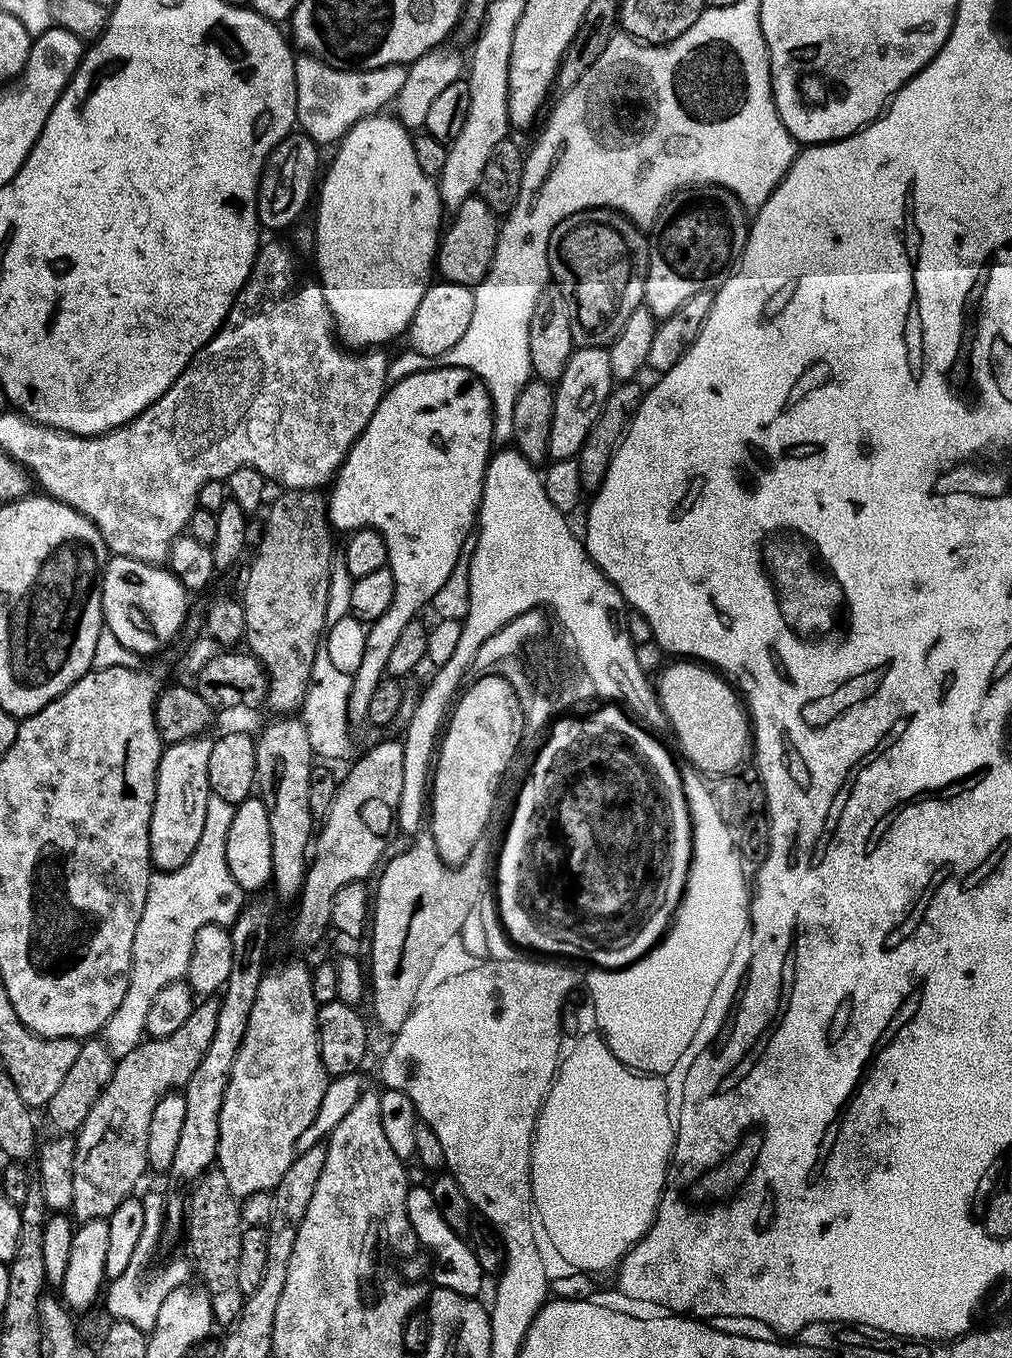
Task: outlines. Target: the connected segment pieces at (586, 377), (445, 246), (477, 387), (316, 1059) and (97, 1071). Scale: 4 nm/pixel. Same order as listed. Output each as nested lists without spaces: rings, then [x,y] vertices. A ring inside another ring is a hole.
[[[576,348],[566,362],[562,378],[554,385],[554,422],[550,422],[548,455],[552,460],[570,460],[579,457],[582,442],[594,426],[598,414],[612,393],[614,381],[610,370],[608,348]]]
[[[479,194],[466,198],[466,202],[462,202],[462,206],[451,213],[440,237],[434,265],[439,279],[460,284],[463,288],[472,288],[483,282],[492,265],[494,250],[500,237],[500,225],[496,211]]]
[[[433,366],[429,372],[415,372],[395,381],[385,391],[378,402],[378,410],[374,410],[366,430],[362,430],[348,451],[344,465],[330,485],[332,497],[329,495],[326,500],[329,525],[336,530],[341,528],[344,534],[351,534],[358,528],[376,529],[384,540],[388,551],[387,567],[392,569],[396,583],[394,602],[386,614],[367,627],[362,660],[350,680],[347,716],[351,727],[364,726],[368,719],[371,695],[385,677],[393,651],[393,648],[388,648],[388,636],[391,632],[403,632],[413,615],[412,610],[418,609],[422,601],[425,603],[445,585],[458,562],[466,536],[477,523],[480,496],[484,493],[484,475],[494,452],[493,423],[488,388],[470,370]]]
[[[292,960],[289,964],[280,964],[276,969],[265,971],[262,982],[258,986],[258,998],[254,998],[254,1010],[250,1010],[250,1023],[246,1025],[246,1038],[238,1050],[238,1058],[234,1060],[234,1070],[230,1072],[230,1082],[226,1086],[226,1098],[222,1100],[222,1114],[220,1115],[220,1137],[218,1138],[218,1170],[226,1174],[226,1186],[237,1198],[243,1198],[259,1192],[272,1192],[282,1182],[282,1174],[290,1170],[290,1162],[298,1155],[296,1143],[304,1136],[304,1131],[316,1120],[320,1107],[324,1104],[324,1095],[328,1092],[330,1077],[324,1068],[320,1057],[320,1043],[318,1042],[318,1026],[316,1025],[317,1002],[312,989],[312,973],[309,965],[300,960]]]
[[[88,1038],[80,1046],[77,1052],[75,1049],[74,1055],[68,1061],[66,1078],[62,1078],[62,1086],[54,1090],[54,1098],[50,1098],[43,1109],[42,1115],[44,1115],[44,1124],[48,1127],[49,1137],[79,1132],[80,1127],[84,1125],[86,1114],[90,1114],[94,1102],[98,1102],[98,1098],[106,1090],[110,1078],[116,1072],[117,1057],[112,1055],[103,1039]]]

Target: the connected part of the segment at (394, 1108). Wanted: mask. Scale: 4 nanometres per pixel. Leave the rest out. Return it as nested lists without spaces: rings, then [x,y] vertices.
[[[534,958],[532,963],[519,964],[488,964],[486,970],[467,972],[461,980],[451,980],[450,986],[436,988],[436,993],[429,997],[425,1005],[421,1005],[420,1012],[410,1014],[413,1021],[408,1027],[401,1027],[391,1037],[392,1045],[388,1048],[388,1053],[384,1056],[384,1061],[380,1064],[380,1076],[384,1079],[384,1084],[388,1088],[393,1088],[396,1092],[405,1092],[408,1096],[381,1095],[380,1105],[382,1106],[382,1128],[386,1133],[386,1139],[394,1149],[394,1154],[398,1159],[405,1162],[413,1159],[416,1147],[414,1146],[414,1126],[418,1123],[418,1116],[412,1109],[414,1107],[420,1111],[419,1119],[423,1123],[429,1124],[438,1134],[442,1142],[442,1150],[446,1150],[446,1168],[462,1186],[466,1198],[472,1203],[473,1209],[479,1215],[485,1216],[487,1220],[496,1227],[496,1235],[500,1237],[504,1246],[504,1270],[502,1279],[508,1288],[513,1288],[516,1292],[539,1293],[542,1285],[547,1283],[546,1270],[542,1262],[542,1255],[539,1254],[539,1246],[536,1244],[534,1226],[532,1225],[534,1209],[532,1207],[532,1135],[536,1133],[536,1120],[540,1117],[540,1108],[544,1105],[552,1083],[556,1081],[558,1069],[562,1063],[562,1053],[556,1049],[556,1014],[560,1003],[568,1000],[568,987],[573,985],[572,966],[562,966],[562,968],[551,968],[548,964],[543,964],[540,958]]]

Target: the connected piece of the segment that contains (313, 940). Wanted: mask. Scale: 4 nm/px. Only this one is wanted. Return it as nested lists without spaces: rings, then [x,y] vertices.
[[[400,738],[384,740],[381,744],[374,745],[365,756],[355,757],[356,765],[339,781],[336,797],[330,806],[330,814],[326,823],[321,827],[325,828],[321,832],[319,829],[315,837],[314,855],[308,865],[304,888],[298,897],[300,909],[296,912],[297,920],[292,926],[294,943],[301,944],[304,948],[314,947],[323,938],[324,931],[329,931],[334,910],[334,894],[338,894],[342,886],[355,880],[367,881],[368,875],[372,871],[375,873],[378,865],[385,859],[384,847],[388,844],[388,835],[391,834],[392,828],[394,832],[398,802],[402,798],[403,746],[403,739]]]

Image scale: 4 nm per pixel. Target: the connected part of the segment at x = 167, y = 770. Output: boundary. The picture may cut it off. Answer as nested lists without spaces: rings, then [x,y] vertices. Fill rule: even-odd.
[[[197,738],[169,744],[161,751],[156,771],[156,793],[150,818],[150,858],[153,869],[161,872],[178,870],[194,854],[198,838],[206,826],[208,767],[212,740]]]

